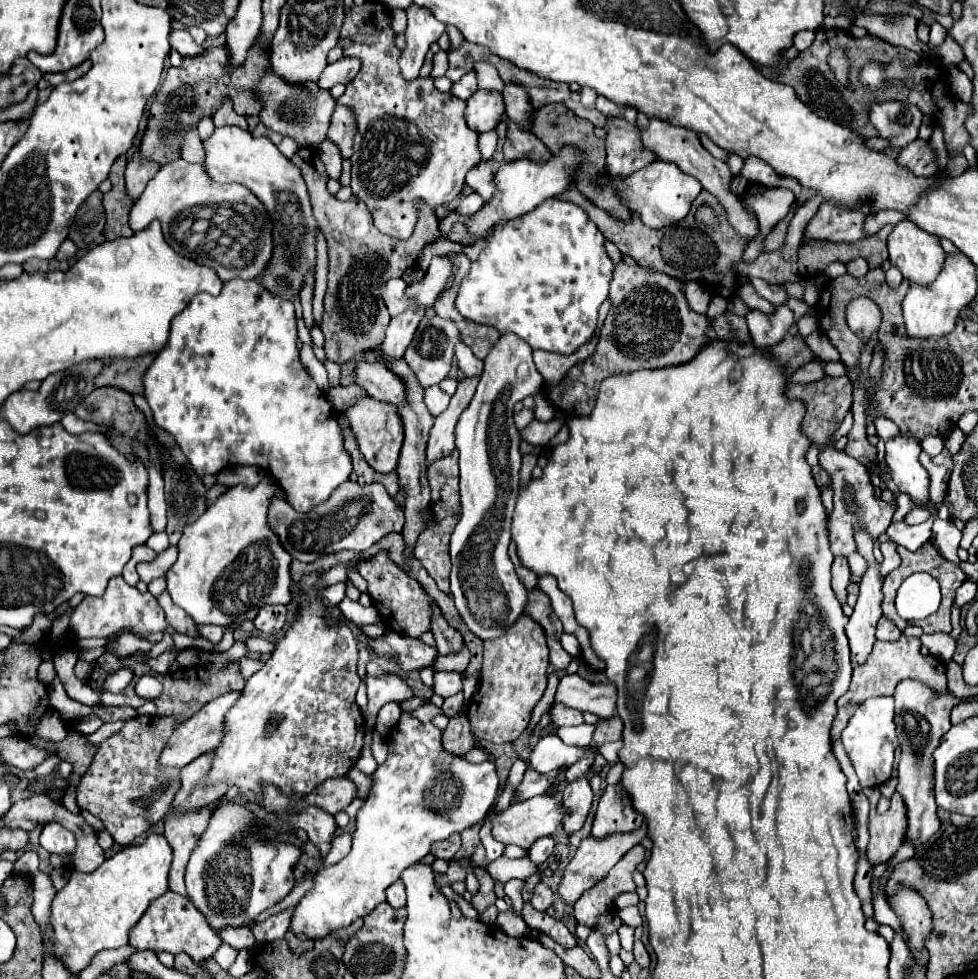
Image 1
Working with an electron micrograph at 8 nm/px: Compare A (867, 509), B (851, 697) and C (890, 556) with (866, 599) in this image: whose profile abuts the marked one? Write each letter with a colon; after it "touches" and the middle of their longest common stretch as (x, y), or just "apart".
A: touches (864, 531)
B: touches (868, 656)
C: touches (879, 572)

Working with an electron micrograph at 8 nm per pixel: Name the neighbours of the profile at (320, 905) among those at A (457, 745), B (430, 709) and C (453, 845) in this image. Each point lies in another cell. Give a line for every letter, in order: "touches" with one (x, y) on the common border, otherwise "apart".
A: touches (448, 750)
B: touches (419, 719)
C: touches (443, 839)

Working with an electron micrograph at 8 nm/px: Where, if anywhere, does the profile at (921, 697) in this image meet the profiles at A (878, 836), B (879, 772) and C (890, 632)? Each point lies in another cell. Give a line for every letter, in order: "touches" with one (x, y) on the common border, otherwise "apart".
A: touches (905, 813)
B: touches (894, 721)
C: apart

